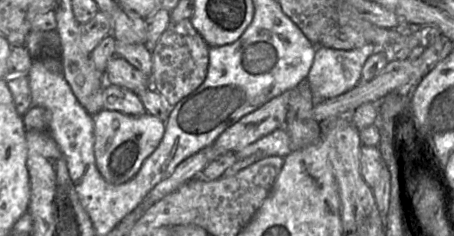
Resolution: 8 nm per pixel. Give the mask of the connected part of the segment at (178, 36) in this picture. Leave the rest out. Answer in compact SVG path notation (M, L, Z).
M191 19L170 22L151 55L153 60L151 84L172 108L189 96L205 81L209 69L210 46L196 31Z

